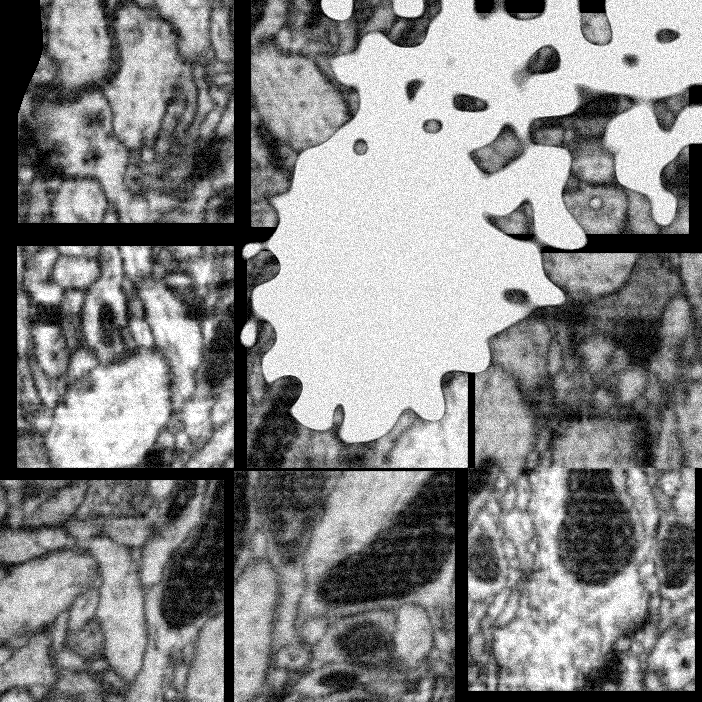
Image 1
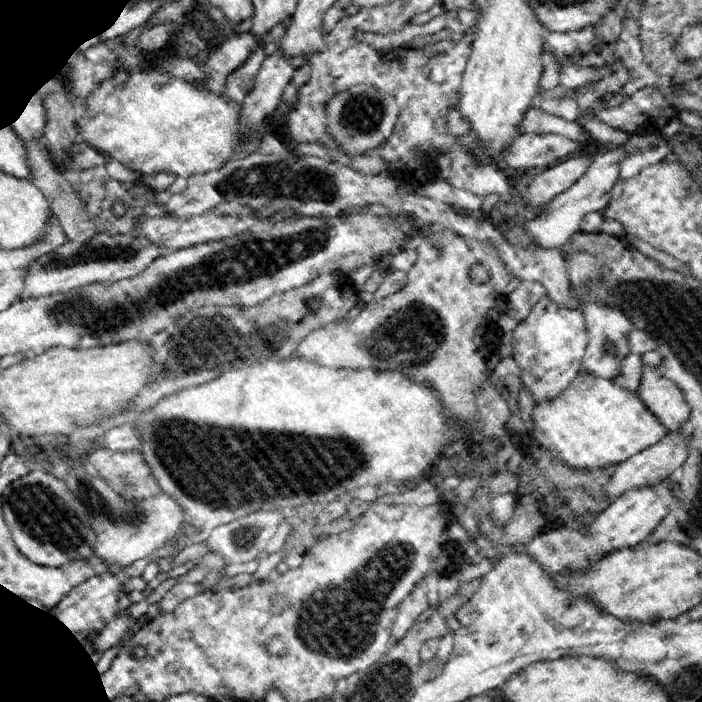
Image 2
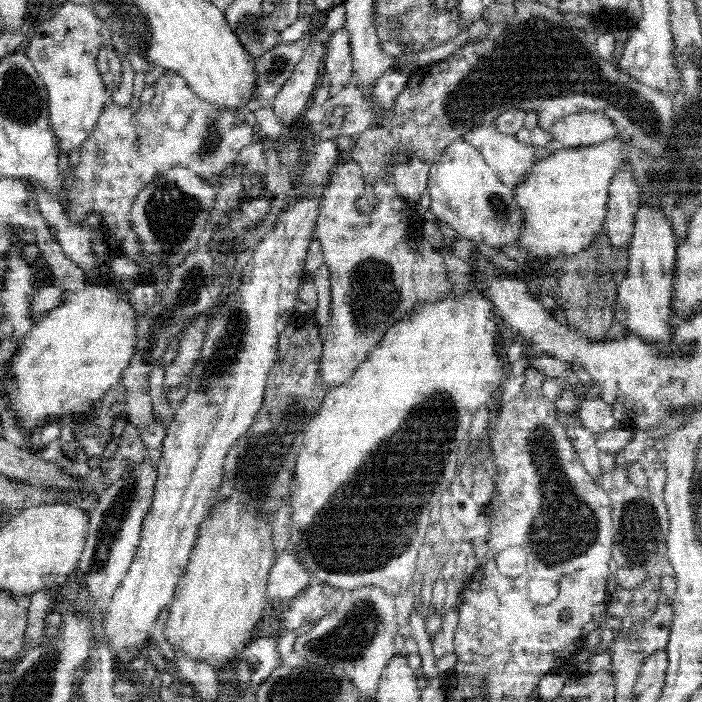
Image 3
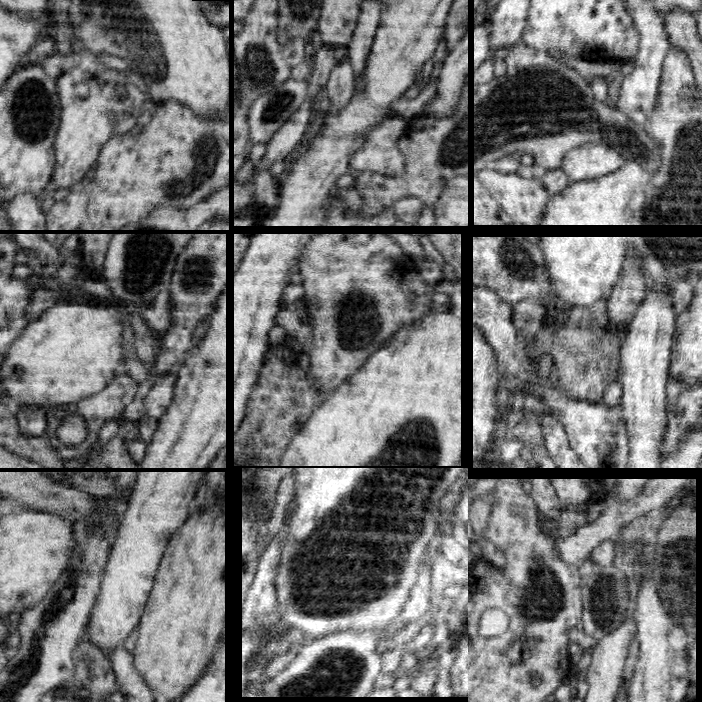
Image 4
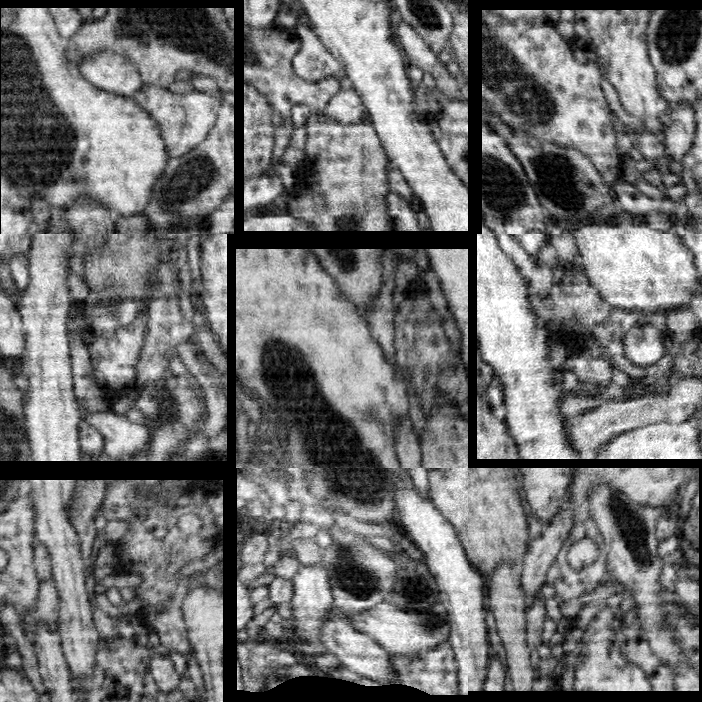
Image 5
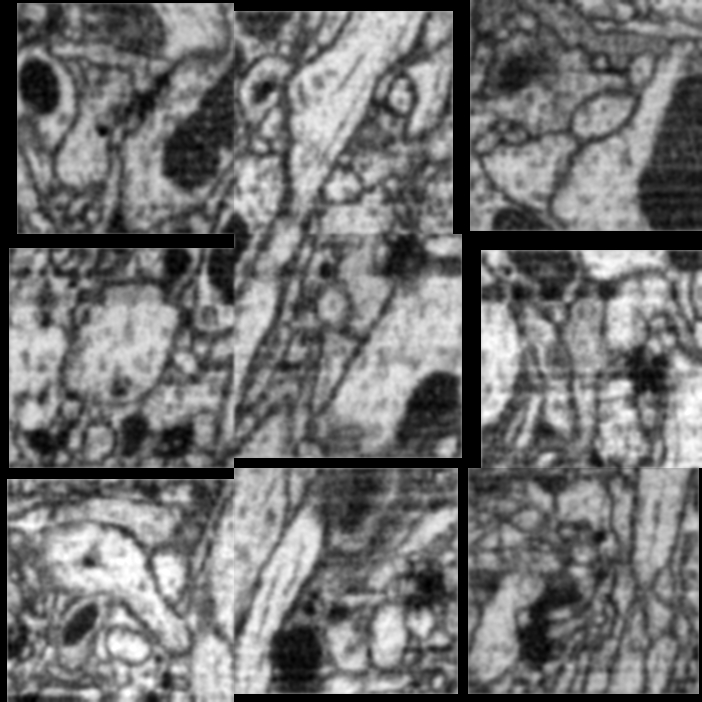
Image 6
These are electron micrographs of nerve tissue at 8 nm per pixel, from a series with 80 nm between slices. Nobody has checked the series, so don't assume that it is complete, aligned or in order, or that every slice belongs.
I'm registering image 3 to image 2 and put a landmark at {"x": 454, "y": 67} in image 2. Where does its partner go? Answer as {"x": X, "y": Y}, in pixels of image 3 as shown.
{"x": 185, "y": 98}

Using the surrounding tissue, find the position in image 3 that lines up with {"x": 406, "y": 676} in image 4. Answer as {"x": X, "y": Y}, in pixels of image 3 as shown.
{"x": 420, "y": 633}

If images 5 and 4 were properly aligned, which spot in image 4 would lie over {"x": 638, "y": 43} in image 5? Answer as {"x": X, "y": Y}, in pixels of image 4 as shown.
{"x": 72, "y": 119}

